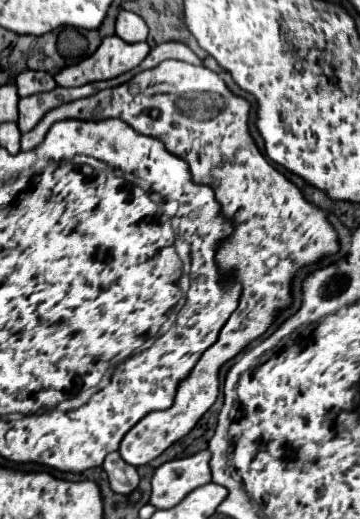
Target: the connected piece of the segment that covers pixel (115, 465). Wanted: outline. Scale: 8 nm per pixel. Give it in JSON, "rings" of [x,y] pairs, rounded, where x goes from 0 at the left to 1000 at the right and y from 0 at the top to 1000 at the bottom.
{"rings":[[[325,871],[303,875],[303,882],[292,882],[286,906],[303,917],[303,933],[308,933],[314,948],[353,956],[369,944],[381,944],[381,936],[386,936],[381,902],[364,898],[364,894],[353,894]]]}

